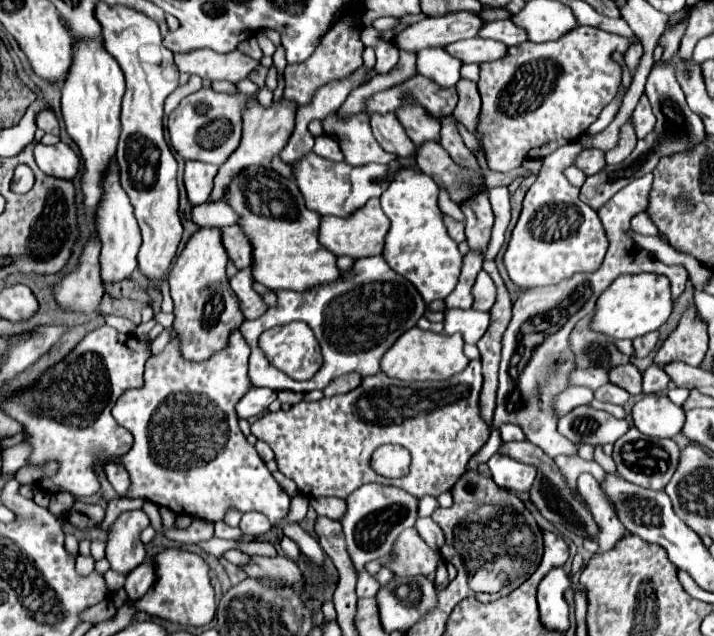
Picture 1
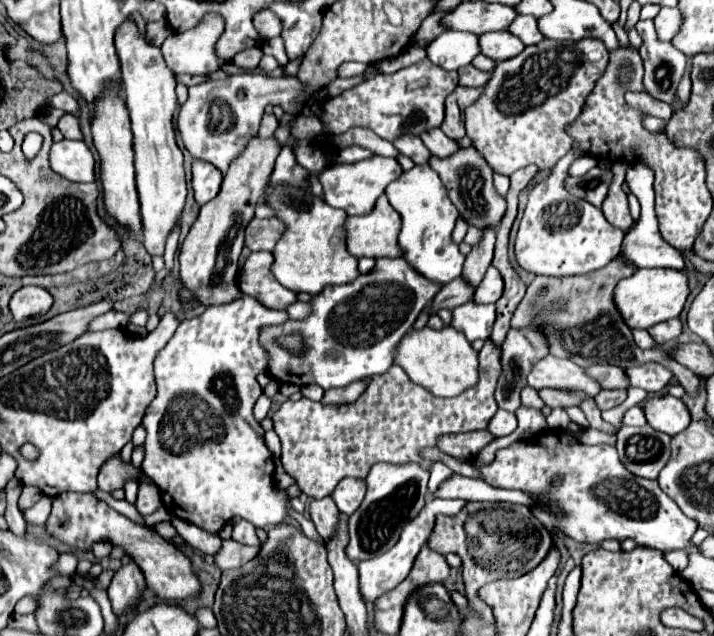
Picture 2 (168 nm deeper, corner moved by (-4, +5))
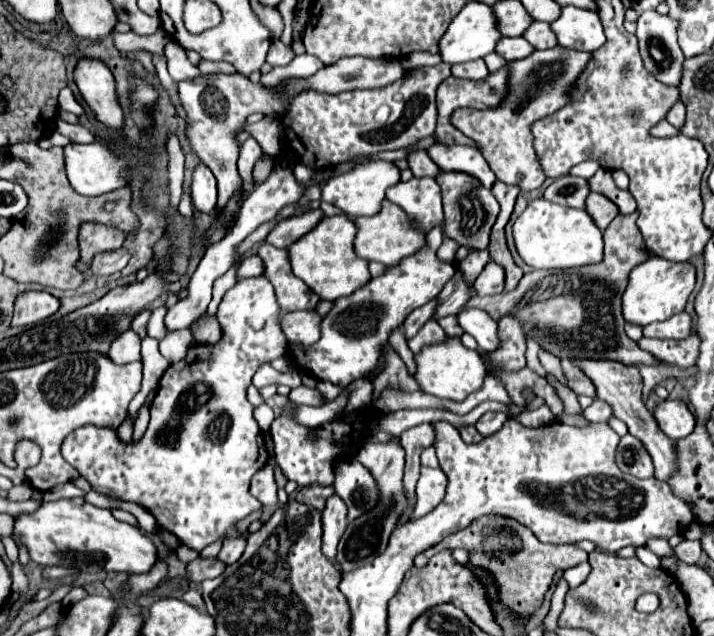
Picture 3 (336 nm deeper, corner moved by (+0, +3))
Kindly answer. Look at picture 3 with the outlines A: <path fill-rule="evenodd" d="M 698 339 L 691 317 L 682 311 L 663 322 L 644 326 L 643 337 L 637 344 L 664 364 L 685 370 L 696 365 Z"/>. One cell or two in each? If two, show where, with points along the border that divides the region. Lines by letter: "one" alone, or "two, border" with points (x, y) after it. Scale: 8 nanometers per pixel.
A: two, border (693, 332), (683, 338), (676, 339), (643, 337)

